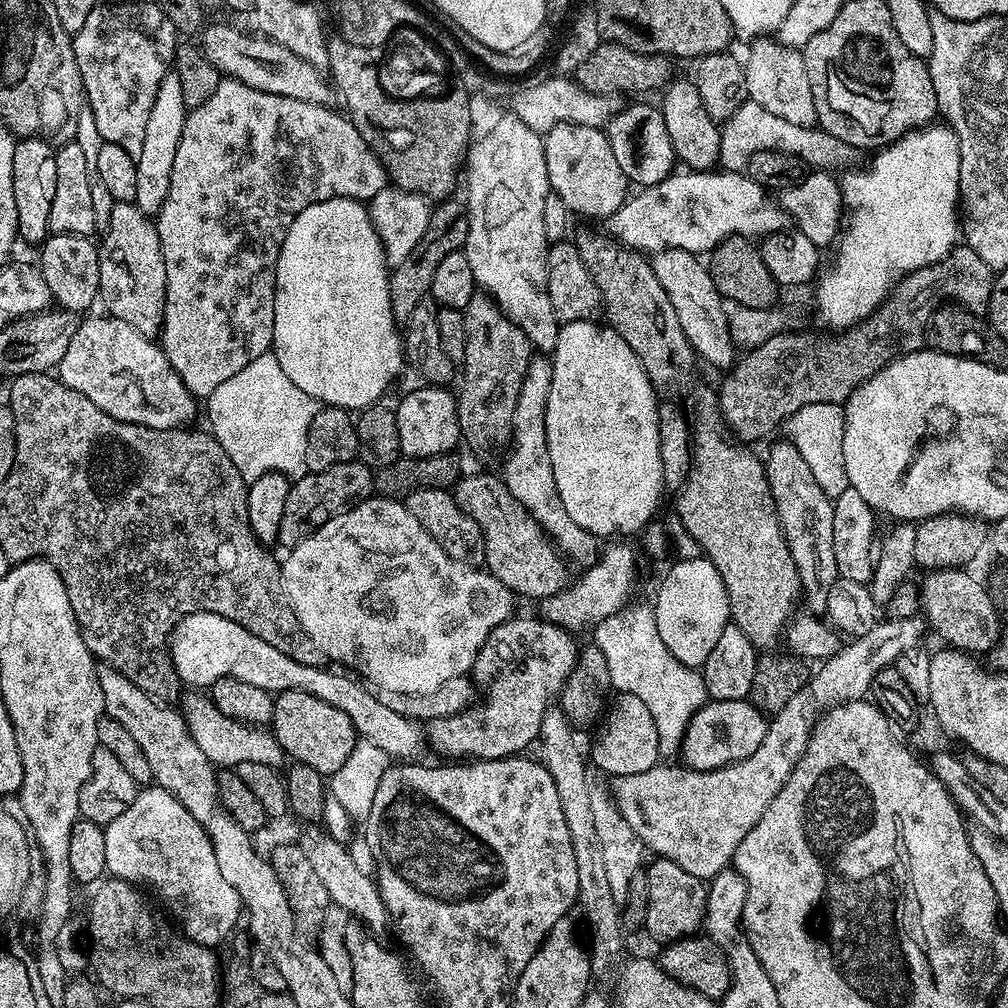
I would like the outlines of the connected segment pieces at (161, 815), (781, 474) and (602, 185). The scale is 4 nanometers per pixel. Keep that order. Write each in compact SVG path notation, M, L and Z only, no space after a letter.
M148 786L143 790L137 791L134 802L126 810L122 810L122 814L118 814L118 818L114 818L114 822L110 822L104 828L106 840L106 862L107 875L118 880L127 880L137 886L145 886L144 884L152 884L152 888L168 903L167 911L180 919L179 927L184 935L189 936L195 944L201 944L207 948L215 949L216 944L220 944L229 939L234 932L237 931L238 925L242 920L242 905L240 895L237 894L236 888L230 886L230 882L226 882L226 878L222 876L222 870L218 870L218 858L214 858L214 846L210 842L208 836L204 832L204 827L192 817L190 810L186 810L186 806L182 806L182 802L178 802L178 798L174 794L170 794L165 788L159 786Z
M781 438L768 456L763 457L764 473L772 488L772 497L786 542L790 546L790 558L798 570L803 603L808 603L807 611L812 614L827 613L830 602L830 586L839 577L838 563L834 556L834 510L833 497L828 496L818 486L814 470L806 466L806 458L787 438Z
M559 124L547 132L543 141L548 187L558 194L558 198L562 198L562 202L566 202L566 206L577 217L607 218L614 215L624 205L630 195L630 181L628 175L622 170L622 166L618 166L618 162L614 159L614 150L610 150L610 142L601 129L582 124Z

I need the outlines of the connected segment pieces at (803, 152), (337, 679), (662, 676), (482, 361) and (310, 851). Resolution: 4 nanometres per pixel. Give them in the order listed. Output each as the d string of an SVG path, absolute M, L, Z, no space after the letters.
M747 99L728 120L723 121L720 128L720 159L719 167L725 172L744 172L750 158L755 152L774 150L797 156L801 162L812 170L844 170L854 156L853 148L846 142L834 138L819 126L798 126L788 122L786 118L778 118L778 114L770 114L758 102Z
M195 612L183 616L170 633L170 655L181 681L185 685L193 684L196 687L193 689L207 689L218 682L218 678L229 676L250 682L250 686L262 686L262 690L273 694L297 690L314 694L314 698L322 698L322 702L338 706L338 710L342 710L342 714L354 722L357 737L374 742L374 746L378 746L378 750L385 752L393 761L412 762L423 757L420 755L424 748L426 752L425 729L417 721L407 720L402 714L394 714L394 710L382 706L382 702L378 702L378 698L374 698L372 691L359 679L343 671L331 672L328 666L302 666L262 638L254 638L254 634L250 634L250 630L238 622L222 618L222 614Z
M653 605L625 606L595 626L594 645L606 656L610 682L617 693L634 694L646 702L658 730L661 753L679 753L690 718L709 699L704 677L695 668L683 665L666 648L655 625Z
M477 290L462 311L466 352L459 377L460 392L456 396L460 435L463 443L472 448L492 448L499 440L509 439L514 406L518 406L518 394L528 363L534 358L534 349L524 331L508 319L487 292Z
M327 834L321 836L308 836L302 840L306 857L310 858L311 865L319 875L319 880L326 886L331 903L348 912L349 917L359 918L371 931L380 932L389 927L390 917L384 899L380 897L379 887L371 876L362 874L354 866L354 861L348 853L347 847L335 841Z

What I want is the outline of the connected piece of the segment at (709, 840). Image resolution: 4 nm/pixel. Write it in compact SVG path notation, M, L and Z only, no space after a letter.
M919 615L901 620L884 618L874 626L874 630L870 630L870 634L849 639L840 652L825 659L811 677L811 687L824 688L824 696L809 691L808 700L804 700L807 697L804 692L794 694L794 698L790 698L790 702L786 702L786 706L767 721L768 729L761 746L748 758L709 772L698 772L687 766L657 766L640 774L611 777L612 799L622 818L630 822L630 830L638 834L649 853L656 852L652 854L678 862L678 866L682 866L686 874L694 874L694 878L711 881L713 876L732 864L738 842L750 834L766 806L770 806L786 778L790 778L812 737L818 719L816 708L865 699L871 693L876 675L883 668L893 667L900 656L917 647L924 630L926 632L926 624Z

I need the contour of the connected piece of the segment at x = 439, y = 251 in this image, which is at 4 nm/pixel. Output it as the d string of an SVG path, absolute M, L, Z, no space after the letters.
M449 198L437 203L432 209L432 217L428 223L426 234L410 250L410 255L406 257L406 262L391 273L388 285L390 286L390 306L394 318L398 322L407 322L410 314L414 314L414 306L422 302L424 296L429 295L434 282L434 270L438 270L438 265L442 263L442 258L446 254L458 252L463 249L466 238L468 237L468 209L463 203L460 204L456 198Z

